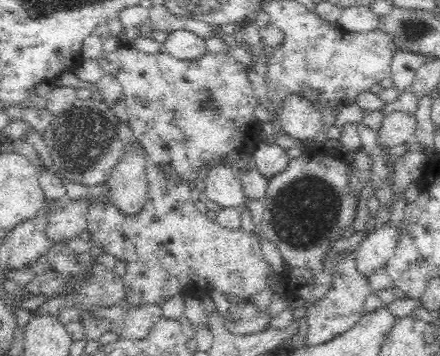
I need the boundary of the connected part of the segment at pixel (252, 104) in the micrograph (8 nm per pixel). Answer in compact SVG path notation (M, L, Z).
M120 45L114 50L114 52L103 51L97 58L100 66L105 74L109 76L114 76L123 87L123 99L126 102L127 114L130 121L127 123L132 129L133 136L137 139L139 144L146 150L148 154L149 164L160 165L164 167L169 167L175 173L178 173L187 182L193 182L198 176L198 170L204 166L204 164L220 163L220 160L227 156L228 153L233 150L240 151L241 147L244 148L244 142L254 136L254 133L259 133L256 129L258 126L258 121L255 113L255 108L259 105L259 100L257 100L254 95L254 90L248 80L247 65L236 61L229 53L210 53L206 51L201 54L198 58L192 60L180 60L172 56L168 51L161 50L160 53L147 54L135 49L133 46Z

